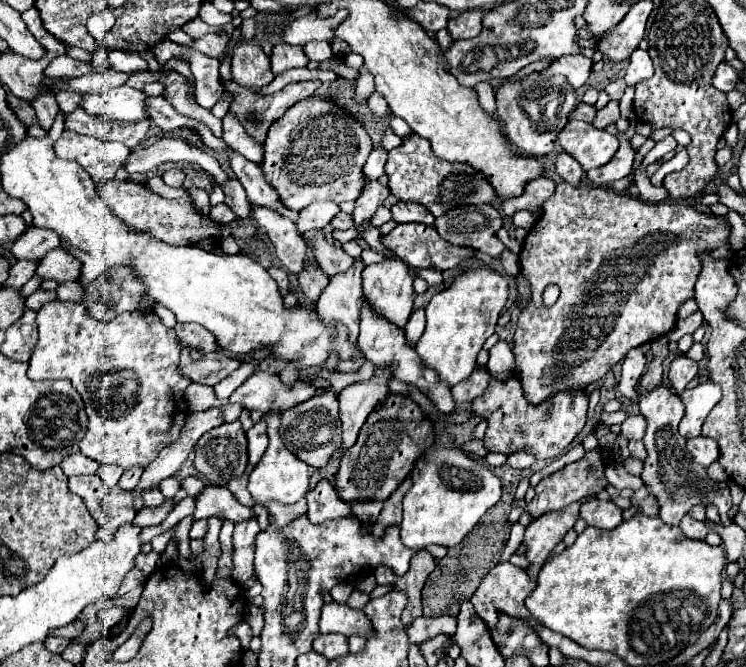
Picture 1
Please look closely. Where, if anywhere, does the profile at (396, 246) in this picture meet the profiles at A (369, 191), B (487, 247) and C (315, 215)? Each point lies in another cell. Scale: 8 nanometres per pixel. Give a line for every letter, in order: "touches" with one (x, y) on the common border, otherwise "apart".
A: apart
B: touches (452, 243)
C: apart

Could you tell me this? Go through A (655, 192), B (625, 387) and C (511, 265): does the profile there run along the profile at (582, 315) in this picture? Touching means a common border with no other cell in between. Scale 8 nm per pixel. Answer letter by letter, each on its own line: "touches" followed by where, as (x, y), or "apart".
A: touches (650, 201)
B: touches (629, 350)
C: touches (519, 263)

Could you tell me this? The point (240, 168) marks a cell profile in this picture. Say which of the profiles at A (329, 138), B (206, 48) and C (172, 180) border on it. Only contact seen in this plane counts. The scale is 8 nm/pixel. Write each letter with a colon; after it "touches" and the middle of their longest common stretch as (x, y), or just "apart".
A: touches (276, 191)
B: apart
C: apart

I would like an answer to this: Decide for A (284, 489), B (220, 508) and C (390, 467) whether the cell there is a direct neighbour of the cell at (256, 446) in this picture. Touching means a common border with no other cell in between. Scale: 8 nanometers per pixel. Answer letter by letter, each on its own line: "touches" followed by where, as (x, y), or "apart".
A: touches (267, 444)
B: apart
C: apart

